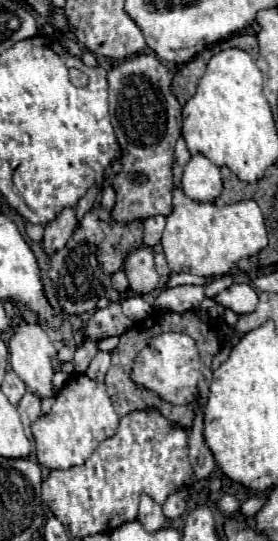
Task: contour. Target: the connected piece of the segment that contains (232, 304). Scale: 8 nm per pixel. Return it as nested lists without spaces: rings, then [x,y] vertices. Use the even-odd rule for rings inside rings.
[[[234,283],[232,287],[224,289],[222,293],[218,293],[214,297],[216,303],[224,305],[226,309],[232,309],[234,313],[242,315],[242,313],[250,313],[256,309],[256,303],[258,303],[258,293],[250,287],[250,285],[238,285]]]

